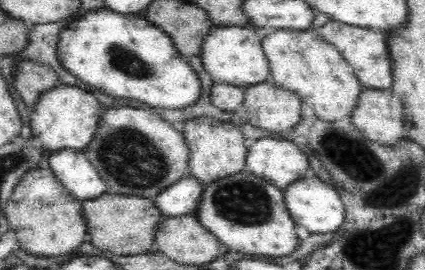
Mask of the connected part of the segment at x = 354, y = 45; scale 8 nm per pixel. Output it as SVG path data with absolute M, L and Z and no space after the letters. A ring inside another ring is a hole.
M334 20L316 29L316 32L324 38L326 43L332 44L347 60L352 67L360 86L364 89L384 90L391 87L393 76L391 71L391 59L388 55L386 33L378 30L366 30L361 27L354 27Z

